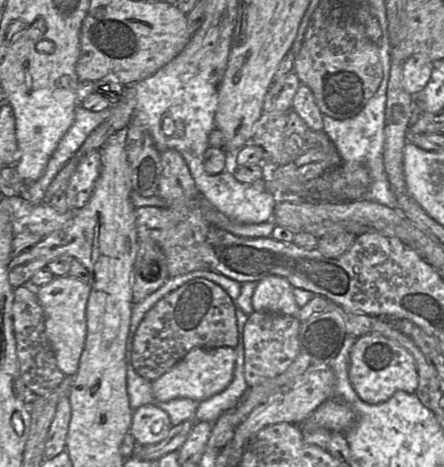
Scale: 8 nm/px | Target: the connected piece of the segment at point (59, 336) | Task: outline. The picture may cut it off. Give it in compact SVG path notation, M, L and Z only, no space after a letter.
M70 275L55 277L51 282L39 287L36 293L45 315L45 333L55 355L56 364L67 377L74 377L78 371L86 335L86 308L91 285Z

